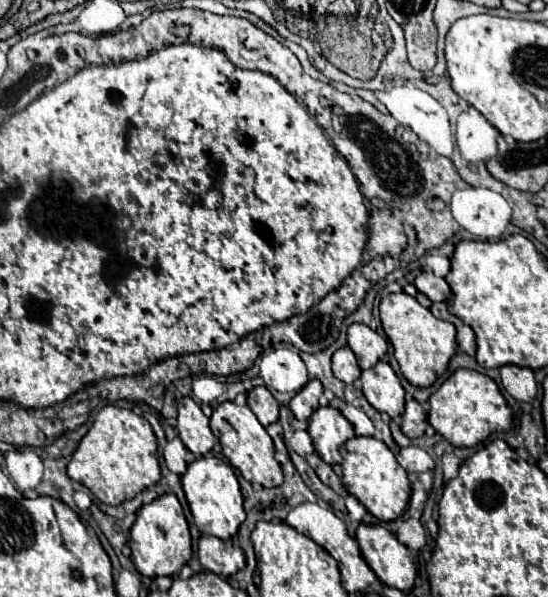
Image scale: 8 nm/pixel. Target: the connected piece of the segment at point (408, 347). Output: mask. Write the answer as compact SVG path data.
M405 292L383 296L379 312L383 330L395 348L395 358L399 362L401 374L413 386L431 386L445 372L451 356L455 354L455 326L435 318L429 308L423 308Z

